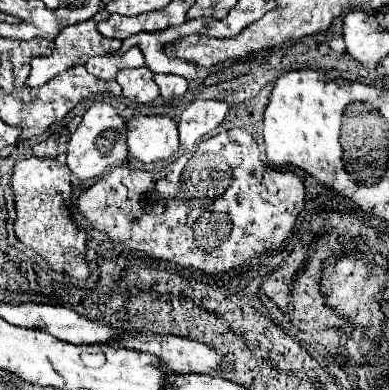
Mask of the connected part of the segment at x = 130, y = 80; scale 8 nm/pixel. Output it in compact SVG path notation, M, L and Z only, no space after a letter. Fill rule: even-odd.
M147 66L141 68L127 68L119 72L117 82L123 88L123 96L131 102L153 102L159 96L159 88L153 80L153 72Z

